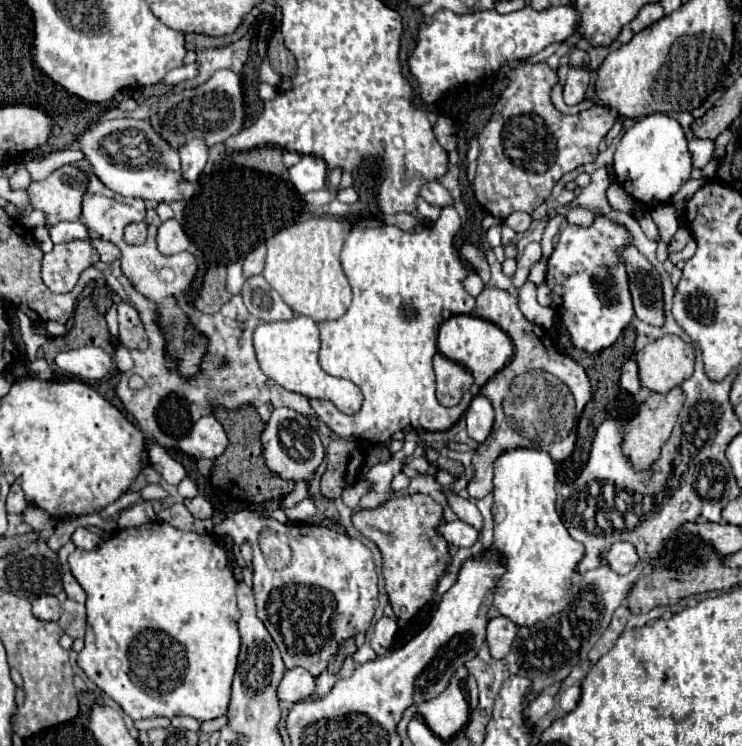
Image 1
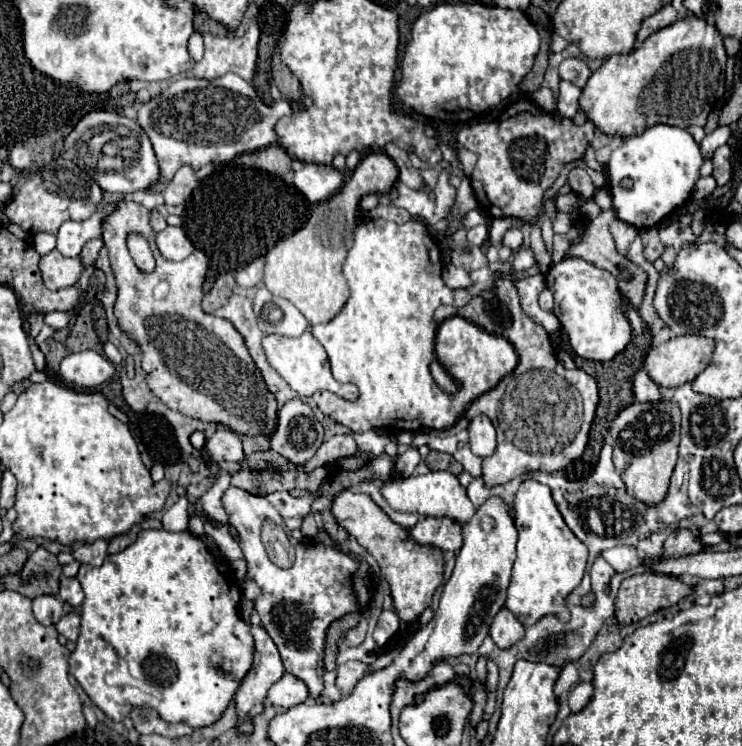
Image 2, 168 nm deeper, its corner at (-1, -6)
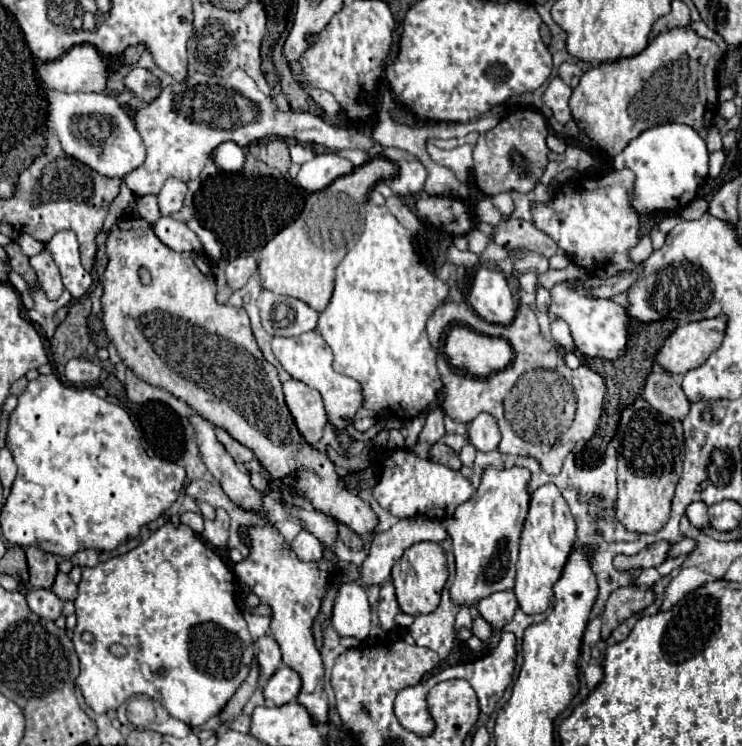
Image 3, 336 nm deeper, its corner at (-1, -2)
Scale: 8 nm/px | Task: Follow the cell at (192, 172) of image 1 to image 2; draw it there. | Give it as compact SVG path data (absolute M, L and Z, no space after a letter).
M182 166L174 174L174 178L168 182L168 186L164 188L164 192L162 192L166 204L172 204L172 206L184 204L190 198L190 194L196 188L196 184L198 184L196 170L192 166Z

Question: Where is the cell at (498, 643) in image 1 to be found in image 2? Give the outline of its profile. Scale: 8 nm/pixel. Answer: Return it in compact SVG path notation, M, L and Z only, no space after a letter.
M502 608L502 610L496 614L496 620L492 622L490 638L496 642L498 648L508 650L508 648L514 646L518 640L524 638L524 626L516 620L516 616L512 616L512 612L508 612L506 608Z

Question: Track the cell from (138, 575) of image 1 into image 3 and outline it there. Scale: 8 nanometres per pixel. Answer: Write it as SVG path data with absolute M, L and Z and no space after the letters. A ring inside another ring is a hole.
M166 522L128 554L100 562L94 568L84 568L82 582L78 584L78 598L74 600L78 624L74 628L72 642L80 658L80 676L76 678L76 686L80 688L86 704L96 714L116 710L122 702L126 702L126 674L116 674L116 668L130 670L146 664L154 676L152 684L160 694L158 702L172 718L196 728L216 716L248 676L254 656L254 642L244 616L238 610L234 590L234 574L222 558L216 556L190 526L184 524L174 528ZM84 632L94 636L92 644L80 640ZM112 644L124 646L126 654L120 658L114 656L110 652Z

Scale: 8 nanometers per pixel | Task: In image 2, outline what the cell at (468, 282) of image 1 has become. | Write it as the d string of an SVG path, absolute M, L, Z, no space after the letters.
M448 264L442 272L442 276L446 278L446 286L448 288L470 288L472 286L472 280L470 280L470 274L464 270L464 268L458 268L458 266L452 266Z

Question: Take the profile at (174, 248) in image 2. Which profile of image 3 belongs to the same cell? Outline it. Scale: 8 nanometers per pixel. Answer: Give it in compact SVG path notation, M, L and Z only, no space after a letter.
M164 216L154 224L154 232L168 248L176 252L196 252L196 254L202 252L198 236L180 220Z

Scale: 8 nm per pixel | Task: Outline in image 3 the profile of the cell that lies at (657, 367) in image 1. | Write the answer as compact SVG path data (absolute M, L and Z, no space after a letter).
M714 316L698 322L688 322L676 328L660 348L656 362L672 372L684 374L708 360L722 344L726 332L726 316Z

